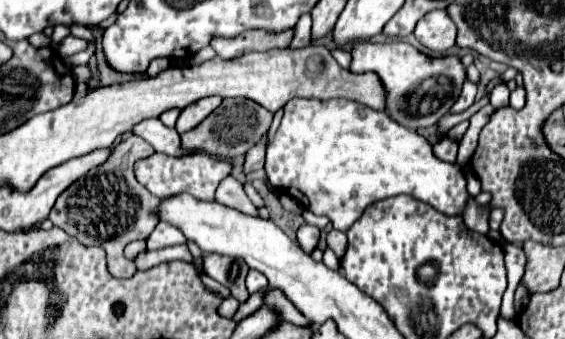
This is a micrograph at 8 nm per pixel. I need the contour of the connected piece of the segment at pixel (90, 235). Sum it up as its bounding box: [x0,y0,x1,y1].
[50,135,160,277]

